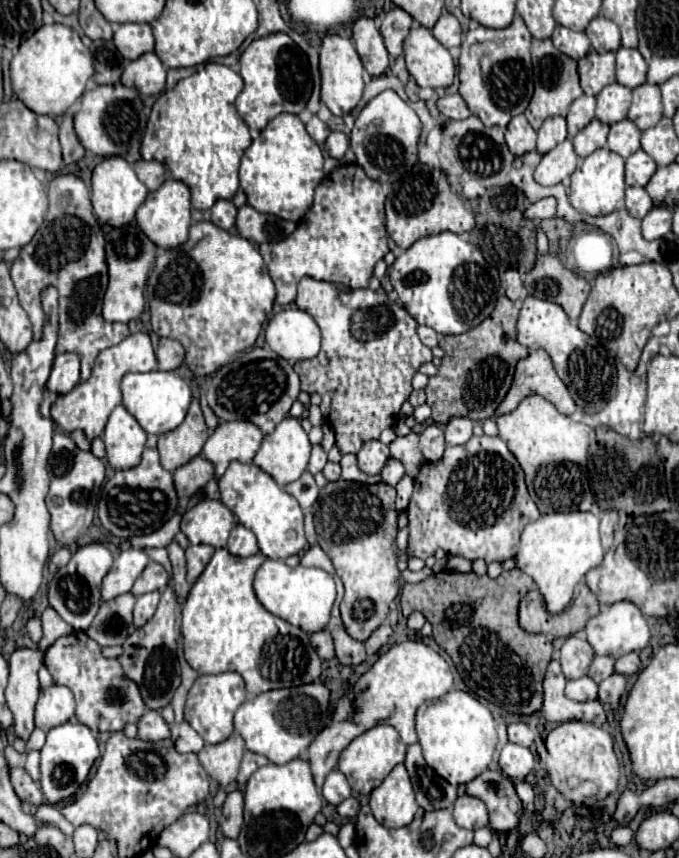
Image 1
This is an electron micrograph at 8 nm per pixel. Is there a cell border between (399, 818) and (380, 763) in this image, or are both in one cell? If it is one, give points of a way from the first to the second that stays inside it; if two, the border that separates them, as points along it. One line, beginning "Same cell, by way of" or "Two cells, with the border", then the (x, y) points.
Two cells, with the border (367, 798), (376, 787), (379, 787), (384, 782), (388, 773), (396, 765), (403, 763)

